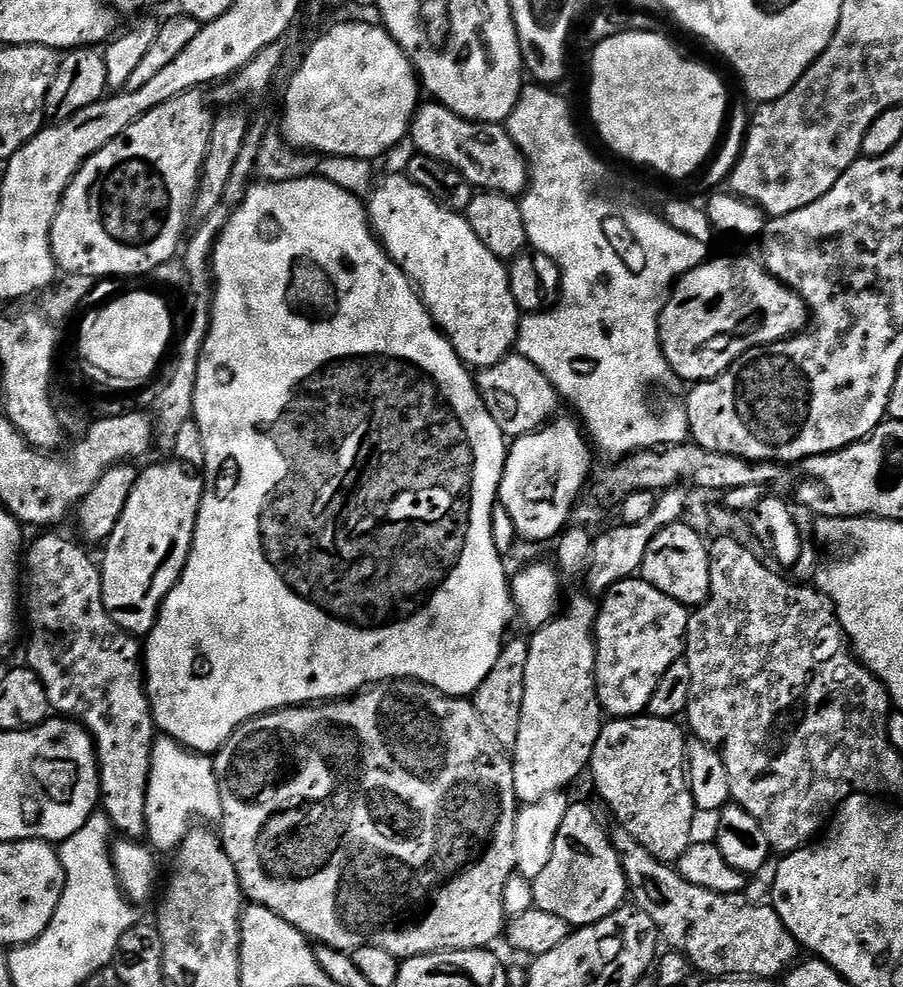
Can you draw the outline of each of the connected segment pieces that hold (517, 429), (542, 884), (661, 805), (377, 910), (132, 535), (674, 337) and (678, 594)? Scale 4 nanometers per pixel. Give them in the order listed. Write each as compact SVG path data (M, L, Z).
M509 354L494 366L479 369L474 379L486 410L490 410L490 418L498 422L508 438L529 436L531 432L540 431L557 415L556 407L562 404L550 378L546 378L546 374L542 374L534 362L519 354Z
M569 803L566 818L562 818L562 830L558 830L558 838L554 840L554 855L550 857L546 870L542 870L542 874L538 874L538 878L532 881L532 889L535 907L546 910L546 914L558 914L558 918L566 918L566 922L573 926L593 924L614 914L614 910L625 907L630 896L628 879L612 845L609 829L600 825L590 805Z
M647 714L609 719L598 734L590 765L590 776L592 772L592 780L601 798L616 815L615 823L630 830L630 834L634 834L638 843L650 850L654 858L671 865L675 865L694 843L692 823L698 817L698 809L688 785L688 740L685 729L680 729L678 725L676 720L663 720Z
M389 680L373 684L343 700L279 708L277 712L255 716L215 753L214 763L220 777L224 810L224 849L238 870L240 888L253 905L278 914L309 941L349 954L373 944L398 958L407 958L431 952L488 948L499 936L501 939L505 935L504 895L506 884L516 871L514 826L518 801L514 790L514 770L509 753L499 748L494 738L490 738L490 730L482 726L482 718L478 718L478 710L471 699L448 696L417 680Z
M171 463L152 464L139 473L130 502L126 502L126 510L122 510L114 534L110 534L102 548L104 560L100 577L104 583L104 605L114 622L137 638L147 637L152 631L164 600L188 565L196 516L204 497L205 481L185 465Z
M720 256L709 258L704 261L702 266L698 266L694 270L687 272L683 279L676 281L676 287L672 289L672 295L668 297L666 306L660 315L660 349L664 351L664 357L668 365L672 367L673 373L677 377L680 376L687 382L699 382L702 380L713 380L721 376L730 365L735 364L737 360L748 355L752 348L765 348L768 344L776 344L779 340L788 340L791 336L797 335L809 327L810 313L808 305L804 303L804 299L796 292L793 292L788 285L783 284L777 276L772 276L764 269L763 263L759 259L747 260L744 256Z
M677 522L663 528L646 548L639 575L650 586L662 590L670 598L685 606L699 606L708 601L710 588L710 544L703 540L690 525Z

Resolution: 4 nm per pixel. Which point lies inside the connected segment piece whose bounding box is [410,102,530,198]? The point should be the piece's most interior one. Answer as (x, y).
(484, 154)

